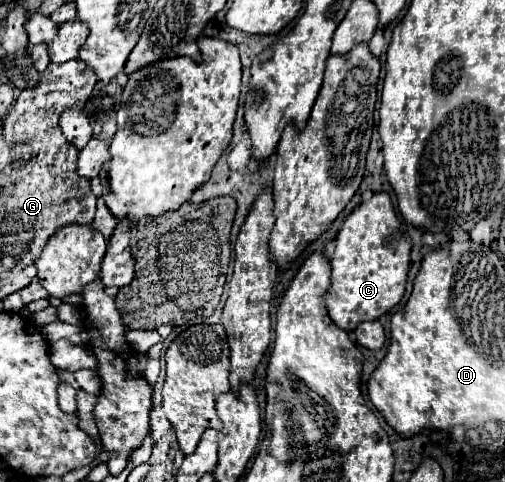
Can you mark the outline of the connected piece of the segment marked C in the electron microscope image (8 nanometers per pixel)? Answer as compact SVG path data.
M386 192L374 194L346 216L336 236L336 252L330 262L332 286L326 292L328 314L338 328L352 332L360 322L378 320L402 300L410 270L410 250L406 226L398 220Z

